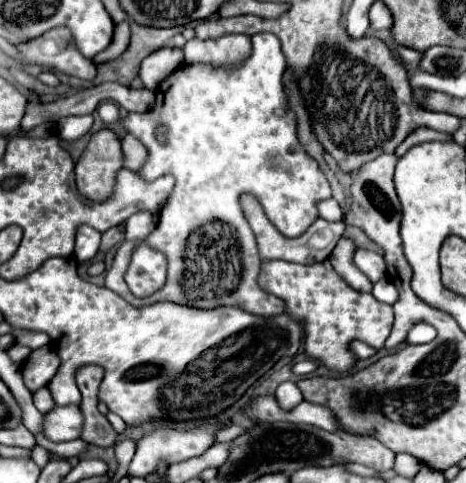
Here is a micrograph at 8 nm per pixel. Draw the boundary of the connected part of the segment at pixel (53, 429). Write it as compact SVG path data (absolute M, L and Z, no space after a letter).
M55 407L45 415L45 435L51 441L73 441L81 437L83 413L81 407Z

